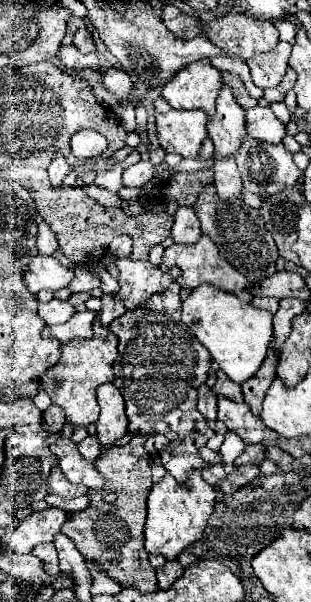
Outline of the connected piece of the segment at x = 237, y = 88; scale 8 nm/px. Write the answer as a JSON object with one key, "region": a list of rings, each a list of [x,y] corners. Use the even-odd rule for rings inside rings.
{"region":[[[221,72],[221,75],[225,78],[225,86],[229,86],[229,88],[231,88],[231,92],[233,92],[233,96],[235,96],[235,100],[237,100],[243,108],[253,108],[253,106],[257,104],[257,100],[253,100],[253,98],[247,94],[247,90],[245,90],[243,82],[241,82],[235,74]]]}

